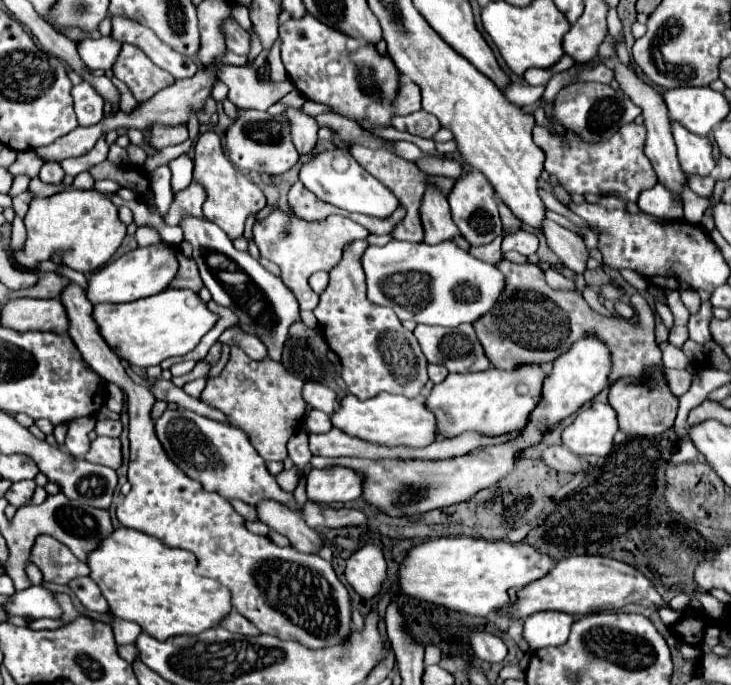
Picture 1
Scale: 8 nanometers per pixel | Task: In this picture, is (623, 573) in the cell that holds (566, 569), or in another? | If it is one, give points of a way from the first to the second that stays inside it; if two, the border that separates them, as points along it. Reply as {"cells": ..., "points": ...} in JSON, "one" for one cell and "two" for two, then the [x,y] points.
{"cells":"one","points":[[593,581]]}

